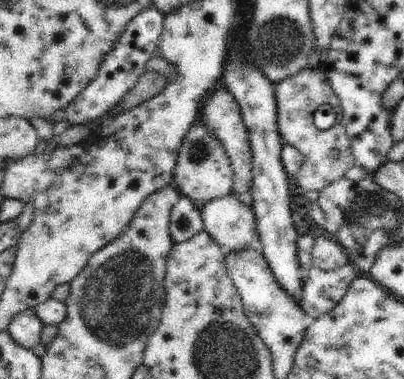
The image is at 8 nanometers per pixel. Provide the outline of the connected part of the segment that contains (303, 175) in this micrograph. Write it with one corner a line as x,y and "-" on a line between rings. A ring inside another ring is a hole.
306,67
301,70
295,76
285,78
282,82
279,82
274,90
276,99
276,108
278,113
278,130
283,141
283,144
289,144
299,150
302,155
303,161
299,171
292,179
300,188
303,188
305,192
321,192
323,188
326,188
329,184
340,180
345,177
347,171
354,167
354,157
351,149
350,139
346,136
344,125
341,122
342,109
340,108
340,102
338,97
333,93
329,78
323,67
311,69
-
322,104
329,104
333,108
333,111
337,113
337,120
329,130
319,130
314,124
314,113
316,109

